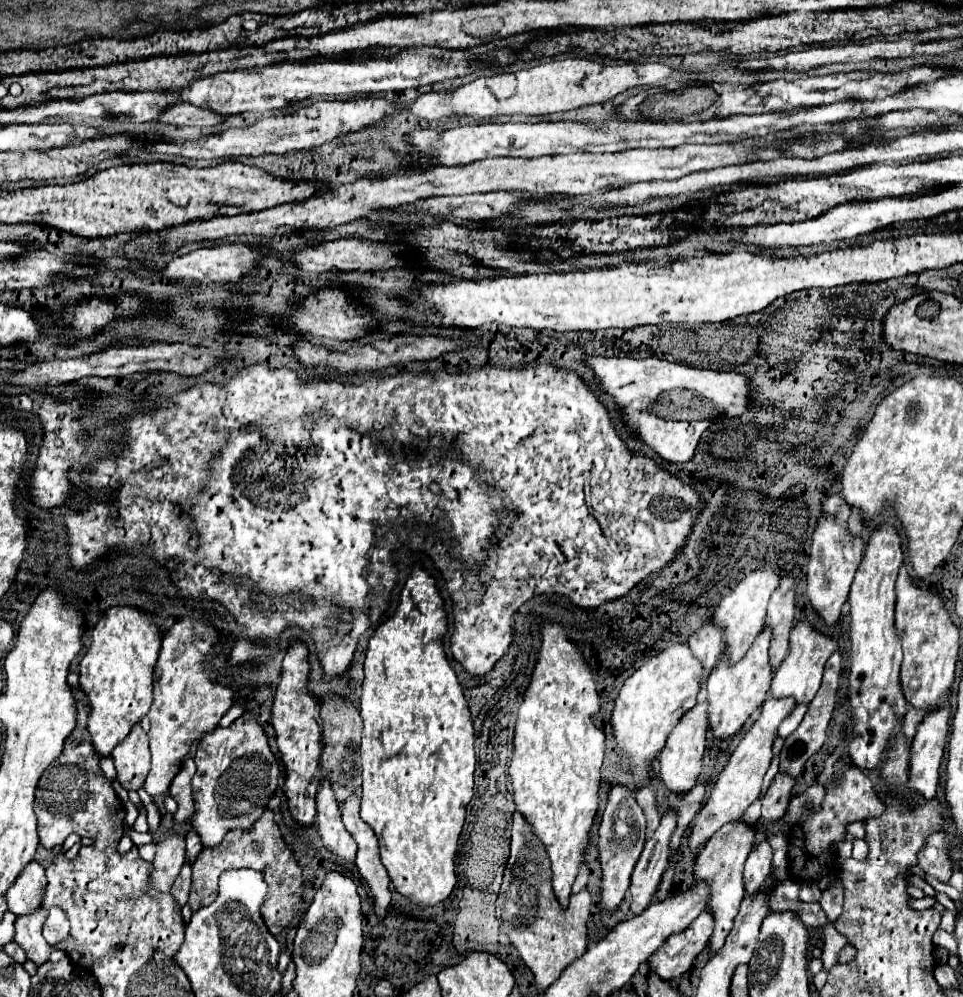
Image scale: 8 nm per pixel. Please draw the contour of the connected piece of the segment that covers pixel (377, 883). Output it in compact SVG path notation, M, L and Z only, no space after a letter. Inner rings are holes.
M354 793L342 805L342 821L344 821L344 827L348 829L348 833L358 843L356 867L358 867L360 877L372 891L374 913L376 913L376 917L382 919L382 917L386 917L388 905L390 905L390 881L388 881L388 873L380 861L376 835L372 833L370 825L366 825L362 821L358 811L360 811L360 795Z

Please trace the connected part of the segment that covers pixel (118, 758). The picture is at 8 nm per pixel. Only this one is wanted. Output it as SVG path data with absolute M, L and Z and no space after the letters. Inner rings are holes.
M140 725L132 727L130 735L114 749L112 759L118 771L118 783L126 791L138 791L150 771L148 735Z

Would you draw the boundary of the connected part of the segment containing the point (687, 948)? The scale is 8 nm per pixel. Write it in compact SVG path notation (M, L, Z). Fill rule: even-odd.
M700 913L694 923L690 923L682 933L670 935L666 943L654 951L648 959L648 973L656 973L664 981L672 981L684 975L694 957L706 949L708 937L712 935L712 917Z

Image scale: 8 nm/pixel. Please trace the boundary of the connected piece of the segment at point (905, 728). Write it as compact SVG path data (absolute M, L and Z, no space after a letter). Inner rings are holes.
M910 709L910 711L906 713L906 717L902 719L902 733L904 733L908 745L912 745L912 739L914 739L914 735L916 735L916 729L918 729L918 725L922 723L922 719L924 719L924 713L920 713L918 709Z

